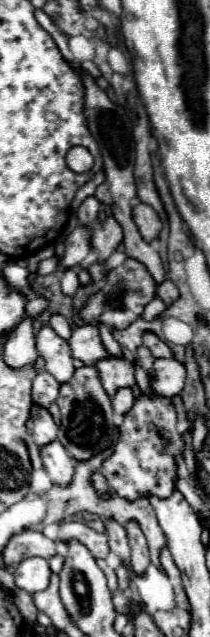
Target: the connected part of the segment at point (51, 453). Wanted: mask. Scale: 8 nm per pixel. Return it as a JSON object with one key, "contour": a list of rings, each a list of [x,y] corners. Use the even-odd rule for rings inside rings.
{"contour":[[[53,441],[49,443],[49,447],[43,447],[41,459],[51,477],[51,483],[59,487],[67,487],[71,483],[75,471],[75,459],[69,459],[69,453],[65,451],[65,447],[61,447],[61,443]]]}

